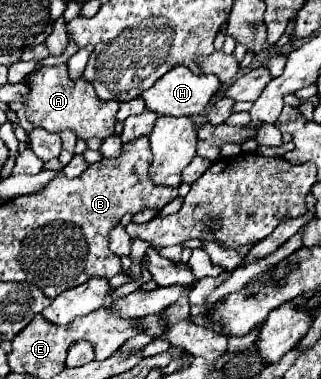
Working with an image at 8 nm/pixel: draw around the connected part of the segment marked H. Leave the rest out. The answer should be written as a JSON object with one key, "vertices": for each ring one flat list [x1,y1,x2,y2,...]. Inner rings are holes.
{"vertices":[[173,67,173,71,157,79,157,83,151,89,143,91,139,97,145,101,145,107,157,115,173,115,173,117,199,115,203,113,203,109,207,107,207,103,211,101,211,97,217,93,219,87,221,83,215,75,195,75,185,67]]}

